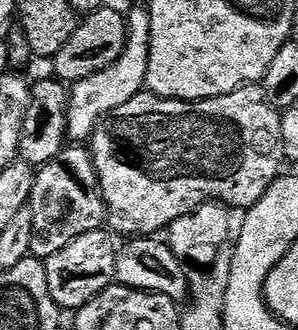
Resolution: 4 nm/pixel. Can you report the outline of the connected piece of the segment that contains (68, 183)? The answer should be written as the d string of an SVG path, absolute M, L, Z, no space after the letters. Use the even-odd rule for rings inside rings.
M67 147L49 163L38 166L30 208L33 215L30 256L36 259L57 255L57 251L69 247L73 239L104 228L107 208L99 194L99 181L90 152L83 147Z

